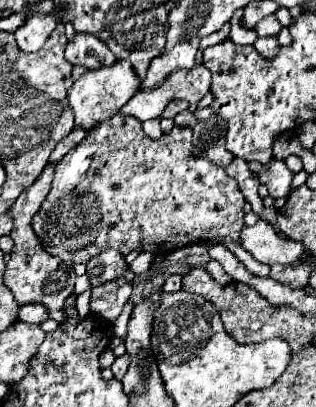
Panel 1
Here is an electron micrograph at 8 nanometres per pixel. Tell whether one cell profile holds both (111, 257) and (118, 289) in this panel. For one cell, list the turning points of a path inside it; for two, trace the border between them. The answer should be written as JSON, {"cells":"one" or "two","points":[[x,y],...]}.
{"cells":"two","points":[[92,287],[101,286],[101,284],[106,284],[107,282],[120,279],[132,283]]}

